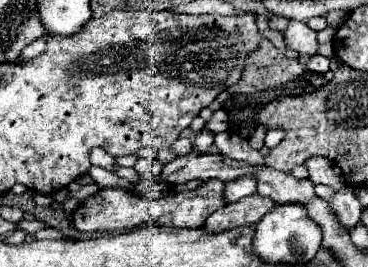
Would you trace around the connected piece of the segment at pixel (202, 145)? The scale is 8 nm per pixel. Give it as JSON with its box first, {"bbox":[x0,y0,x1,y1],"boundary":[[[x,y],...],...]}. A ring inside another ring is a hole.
{"bbox":[194,130,214,154],"boundary":[[[210,130],[198,132],[196,138],[194,138],[194,152],[196,154],[206,154],[208,148],[212,146],[212,142],[214,142],[214,132],[210,132]]]}

